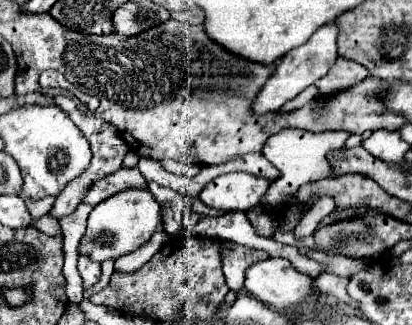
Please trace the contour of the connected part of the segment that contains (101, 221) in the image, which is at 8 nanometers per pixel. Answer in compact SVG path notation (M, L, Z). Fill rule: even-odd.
M126 190L100 202L90 212L86 234L78 244L78 254L94 258L94 262L98 264L102 264L104 260L116 260L146 244L160 224L160 204L154 200L154 196L148 190Z

